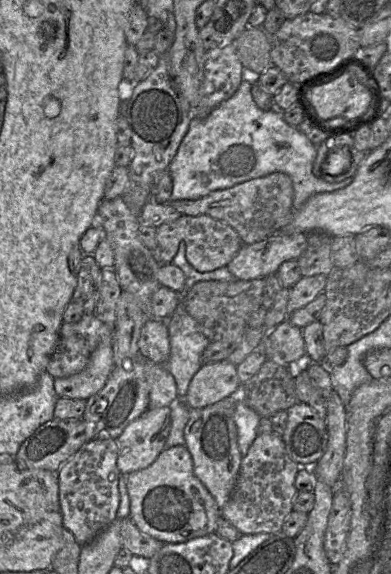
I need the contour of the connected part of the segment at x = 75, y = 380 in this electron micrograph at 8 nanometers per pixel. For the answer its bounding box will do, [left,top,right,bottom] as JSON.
[54,338,114,400]

